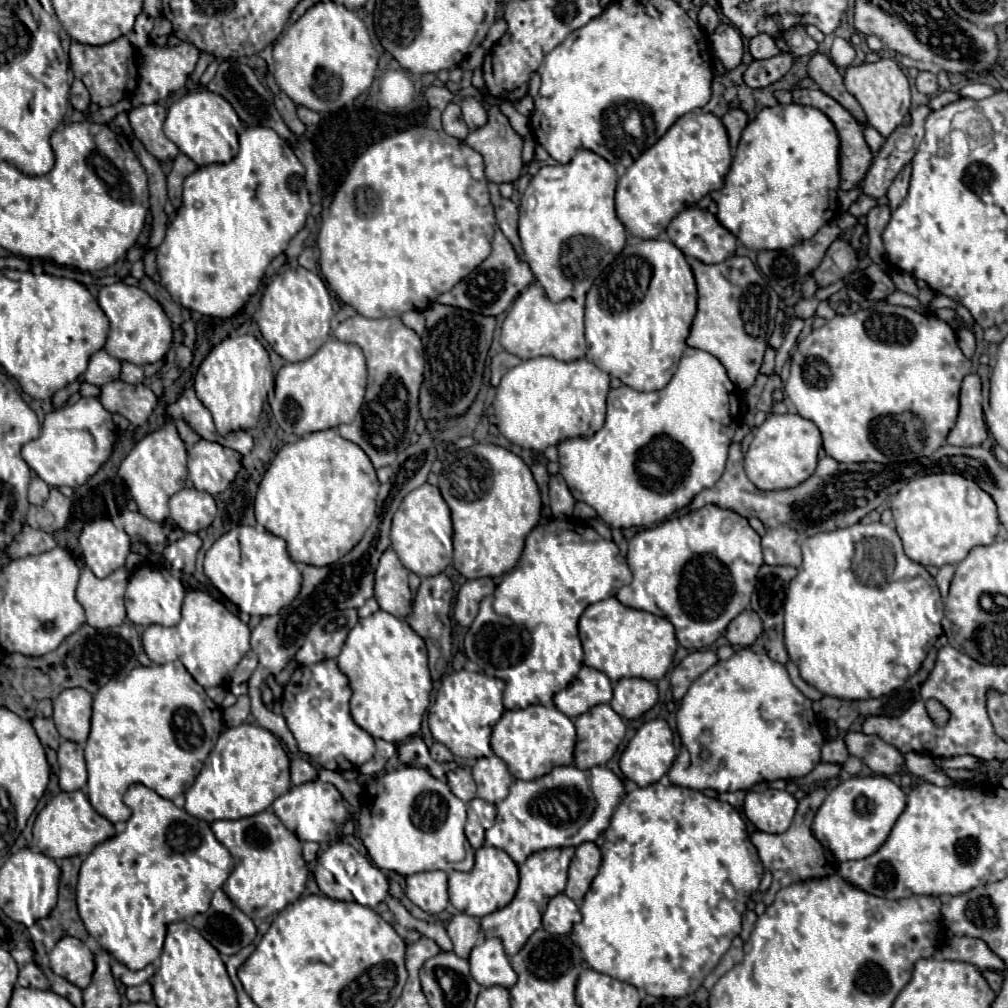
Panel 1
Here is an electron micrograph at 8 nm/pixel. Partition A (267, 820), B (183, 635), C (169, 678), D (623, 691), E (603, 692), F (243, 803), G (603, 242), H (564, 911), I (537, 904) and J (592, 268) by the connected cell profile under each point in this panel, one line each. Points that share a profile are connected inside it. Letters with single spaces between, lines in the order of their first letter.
A
B
C
D
E
F
G J
H
I

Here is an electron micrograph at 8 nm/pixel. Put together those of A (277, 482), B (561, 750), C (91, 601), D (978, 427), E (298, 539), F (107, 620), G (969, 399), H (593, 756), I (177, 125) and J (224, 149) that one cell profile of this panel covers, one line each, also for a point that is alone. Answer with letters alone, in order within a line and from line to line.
A E
B
C F
D G
H
I J

